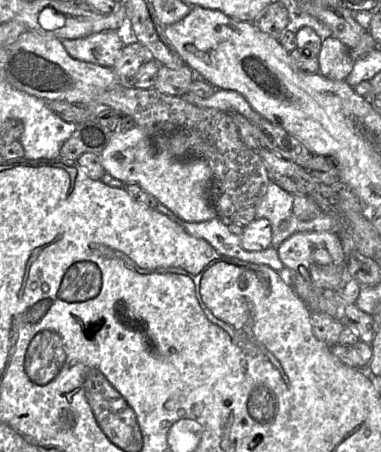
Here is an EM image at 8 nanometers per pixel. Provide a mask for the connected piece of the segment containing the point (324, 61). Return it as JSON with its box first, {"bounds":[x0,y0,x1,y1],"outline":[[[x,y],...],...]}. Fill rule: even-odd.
{"bounds":[318,37,355,80],"outline":[[[335,37],[322,41],[318,61],[319,73],[332,80],[345,80],[352,72],[355,62],[349,48]]]}

